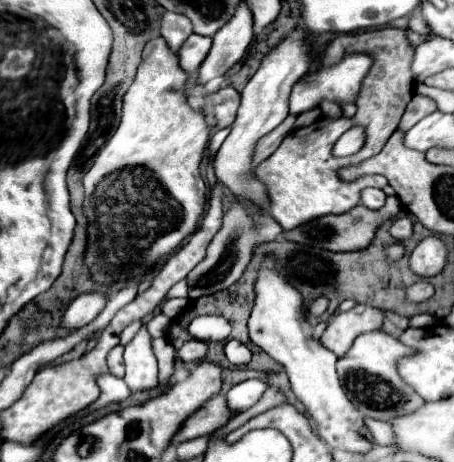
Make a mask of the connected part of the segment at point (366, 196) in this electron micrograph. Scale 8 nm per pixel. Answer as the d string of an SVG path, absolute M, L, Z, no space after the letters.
M365 188L361 192L361 204L367 206L367 208L373 208L373 210L381 208L385 204L385 198L387 198L385 192L379 190L379 188Z

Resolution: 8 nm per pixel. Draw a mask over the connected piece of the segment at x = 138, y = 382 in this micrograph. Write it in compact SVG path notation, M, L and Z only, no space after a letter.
M143 324L135 338L125 346L125 382L131 392L155 388L157 360L149 342L147 326Z

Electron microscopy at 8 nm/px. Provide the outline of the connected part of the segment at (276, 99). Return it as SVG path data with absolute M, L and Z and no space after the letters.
M287 38L265 56L257 74L247 82L247 86L241 92L241 108L231 126L231 134L225 138L215 158L215 176L249 210L249 216L259 216L263 210L269 208L267 188L253 172L255 146L261 140L261 136L275 130L287 118L291 88L311 68L311 64L313 54L309 50L309 44L303 40Z

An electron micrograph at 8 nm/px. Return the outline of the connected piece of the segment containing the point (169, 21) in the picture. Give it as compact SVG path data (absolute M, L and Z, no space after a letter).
M173 12L163 14L163 18L161 18L161 36L167 40L167 44L173 52L177 52L181 48L181 44L191 34L193 34L193 26L185 16L173 14Z

